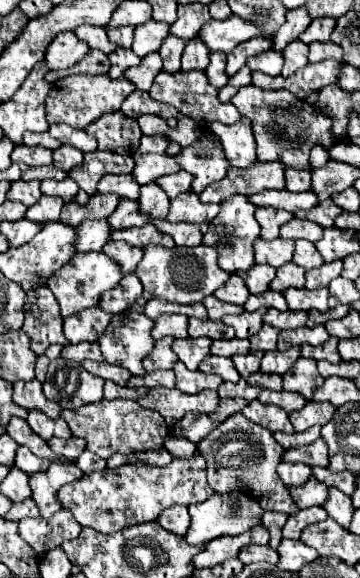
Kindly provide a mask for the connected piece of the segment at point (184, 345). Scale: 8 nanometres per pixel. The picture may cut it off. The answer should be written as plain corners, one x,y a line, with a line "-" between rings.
185,338
173,342
173,352
189,370
197,370
201,360
209,356
209,346
211,338

